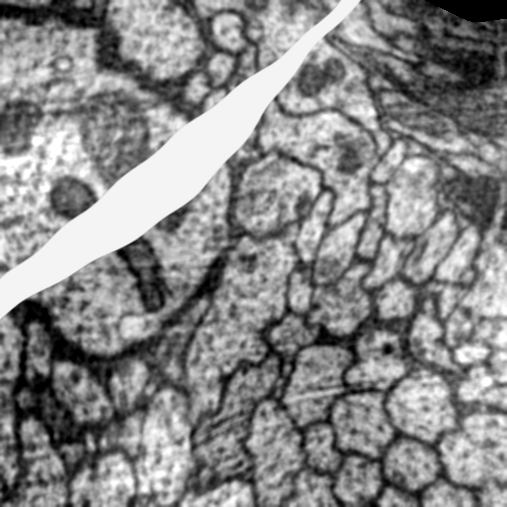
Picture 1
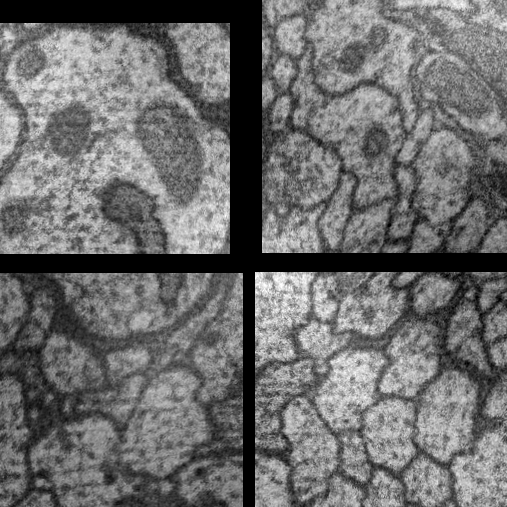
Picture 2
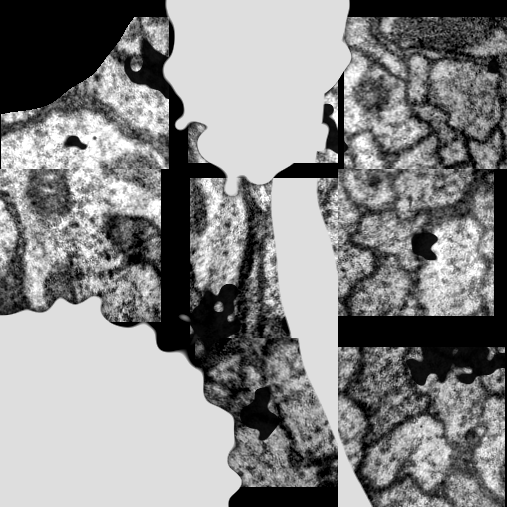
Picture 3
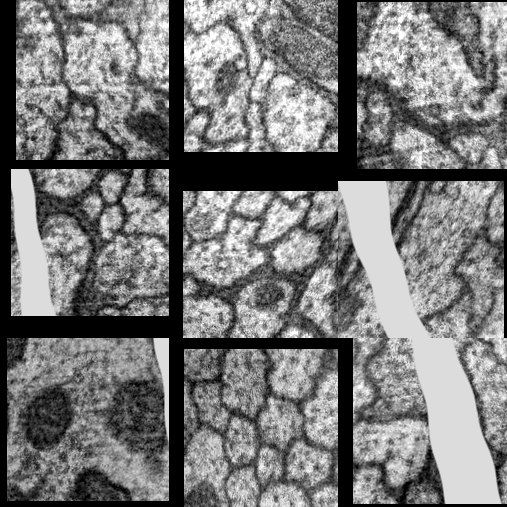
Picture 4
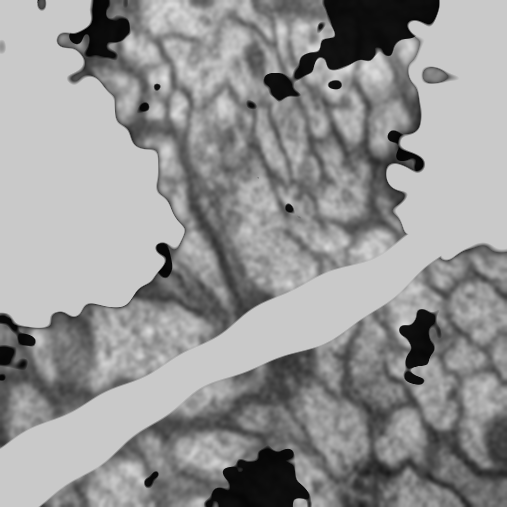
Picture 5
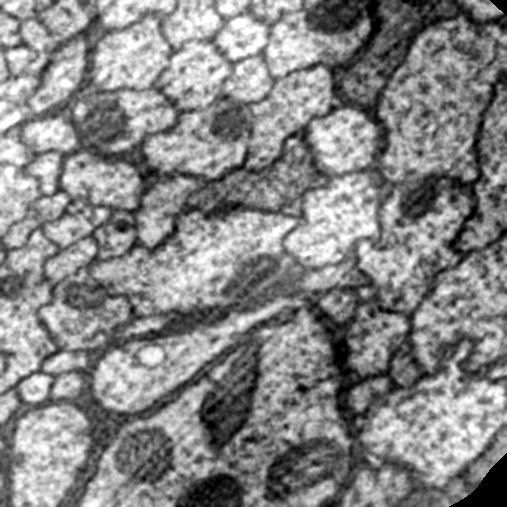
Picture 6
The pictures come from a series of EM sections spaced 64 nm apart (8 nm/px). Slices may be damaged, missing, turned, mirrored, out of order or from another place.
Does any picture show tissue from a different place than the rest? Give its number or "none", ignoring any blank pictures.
none

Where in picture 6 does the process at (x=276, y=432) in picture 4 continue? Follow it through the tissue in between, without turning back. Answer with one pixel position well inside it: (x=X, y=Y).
(x=195, y=16)

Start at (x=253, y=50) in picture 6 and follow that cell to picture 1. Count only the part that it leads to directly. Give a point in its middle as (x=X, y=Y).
(x=357, y=485)

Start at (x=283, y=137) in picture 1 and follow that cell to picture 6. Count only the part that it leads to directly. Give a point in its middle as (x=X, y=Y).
(x=7, y=318)

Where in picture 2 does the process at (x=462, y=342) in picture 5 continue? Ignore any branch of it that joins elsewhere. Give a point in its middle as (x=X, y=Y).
(x=357, y=466)

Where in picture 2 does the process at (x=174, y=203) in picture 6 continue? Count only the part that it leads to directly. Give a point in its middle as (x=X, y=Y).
(x=317, y=342)

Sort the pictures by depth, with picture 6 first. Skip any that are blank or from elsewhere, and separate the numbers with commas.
6, 5, 4, 3, 2, 1

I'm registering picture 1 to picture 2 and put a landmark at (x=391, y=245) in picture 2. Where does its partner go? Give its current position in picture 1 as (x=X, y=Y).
(x=360, y=259)

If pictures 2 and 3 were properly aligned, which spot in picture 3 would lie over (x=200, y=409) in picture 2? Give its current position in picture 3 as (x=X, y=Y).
(x=346, y=405)

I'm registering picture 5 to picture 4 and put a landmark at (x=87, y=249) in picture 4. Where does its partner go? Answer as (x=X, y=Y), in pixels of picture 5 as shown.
(x=177, y=155)

